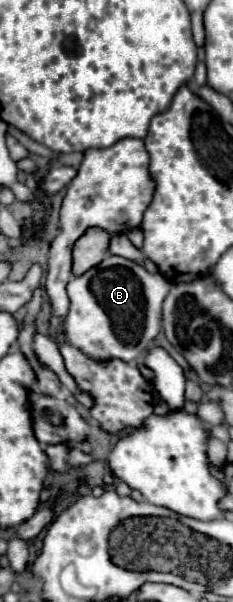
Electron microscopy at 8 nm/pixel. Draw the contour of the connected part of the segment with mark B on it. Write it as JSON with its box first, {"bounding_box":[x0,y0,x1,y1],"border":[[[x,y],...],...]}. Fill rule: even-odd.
{"bounding_box":[66,256,170,364],"border":[[[106,256],[98,266],[68,282],[70,310],[66,314],[68,342],[96,362],[118,358],[126,364],[138,362],[142,352],[154,342],[162,322],[162,302],[170,282],[160,274],[150,274],[144,266],[122,258]]]}

